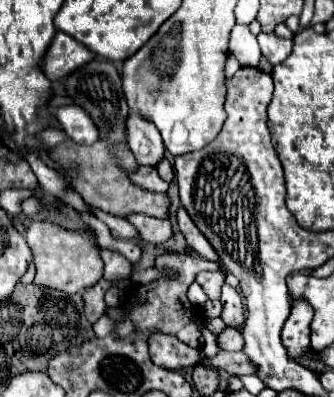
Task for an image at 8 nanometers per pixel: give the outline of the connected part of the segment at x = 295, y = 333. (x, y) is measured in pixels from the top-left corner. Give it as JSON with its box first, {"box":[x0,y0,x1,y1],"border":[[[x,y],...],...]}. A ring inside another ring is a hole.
{"box":[282,299,314,359],"border":[[[292,299],[290,315],[282,327],[282,343],[288,349],[292,359],[304,357],[310,349],[310,323],[314,317],[314,309],[304,299]]]}

